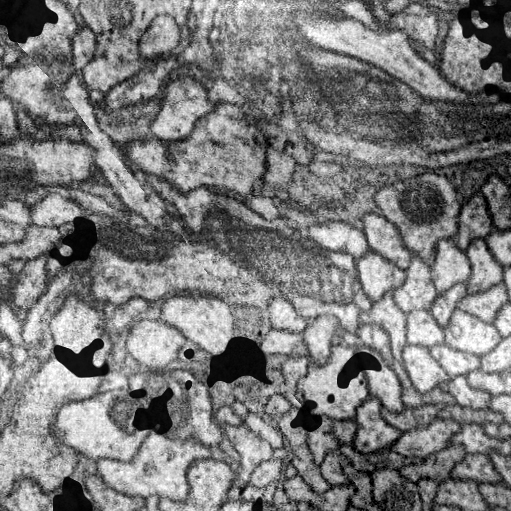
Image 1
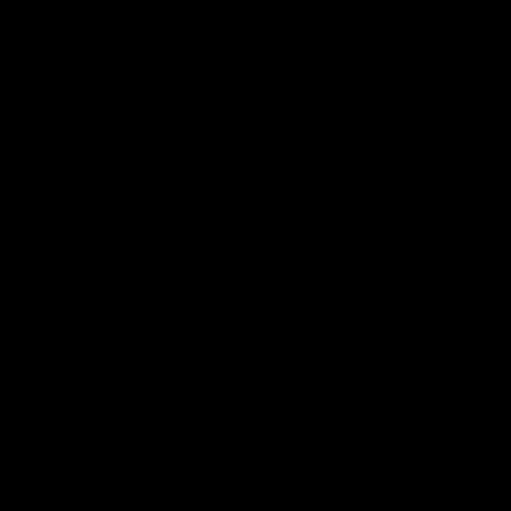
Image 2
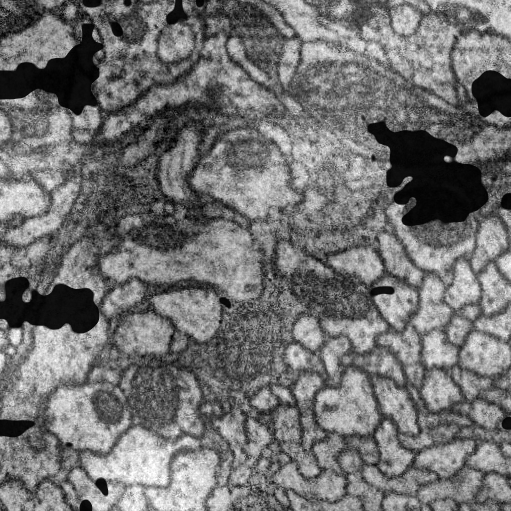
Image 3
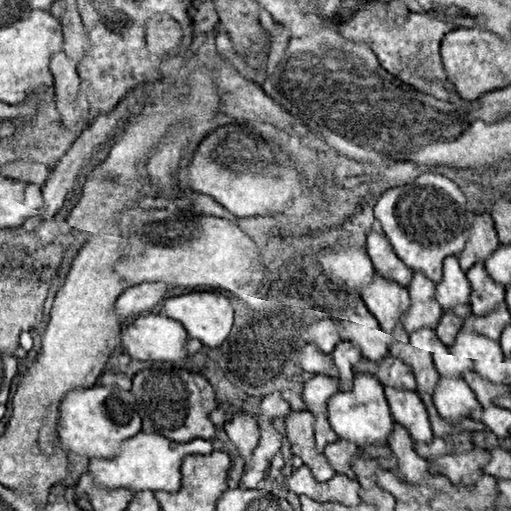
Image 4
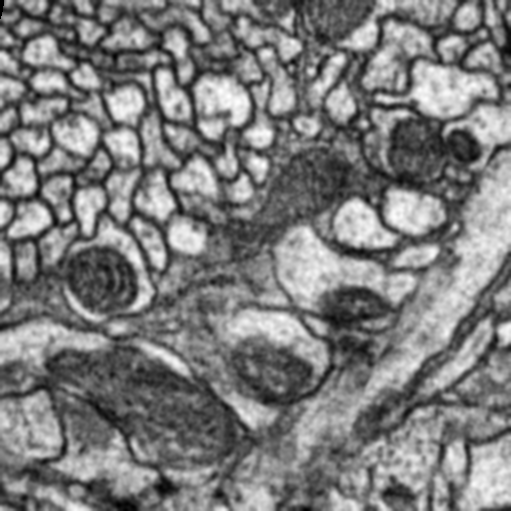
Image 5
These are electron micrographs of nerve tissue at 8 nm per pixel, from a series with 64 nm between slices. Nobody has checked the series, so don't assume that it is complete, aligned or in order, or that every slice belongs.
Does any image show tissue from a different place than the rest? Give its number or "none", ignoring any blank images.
none

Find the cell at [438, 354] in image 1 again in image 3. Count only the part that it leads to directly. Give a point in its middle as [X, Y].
[472, 386]

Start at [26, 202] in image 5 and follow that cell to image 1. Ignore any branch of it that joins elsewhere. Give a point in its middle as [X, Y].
[509, 247]

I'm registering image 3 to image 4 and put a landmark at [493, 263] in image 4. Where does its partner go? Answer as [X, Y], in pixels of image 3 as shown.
[504, 266]

